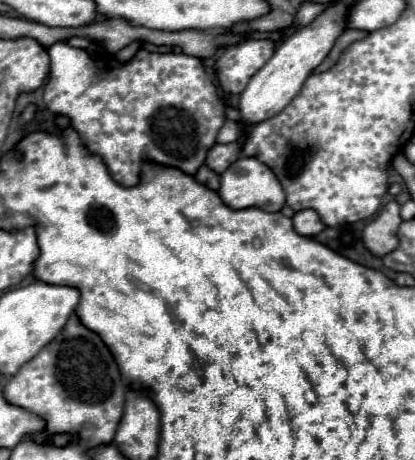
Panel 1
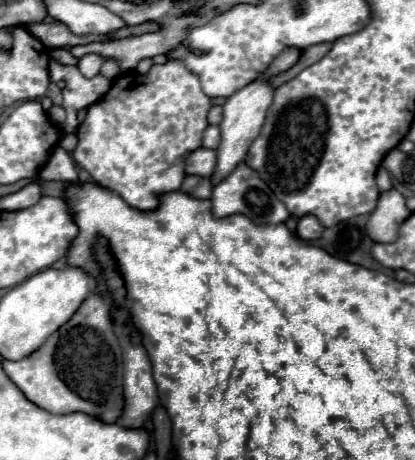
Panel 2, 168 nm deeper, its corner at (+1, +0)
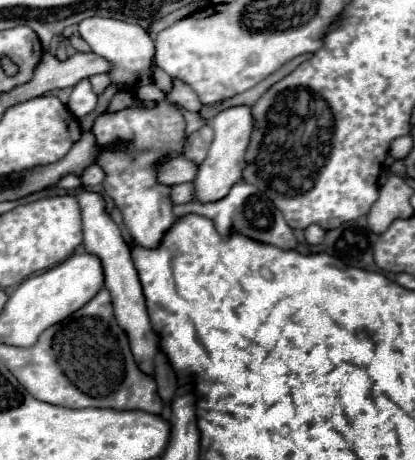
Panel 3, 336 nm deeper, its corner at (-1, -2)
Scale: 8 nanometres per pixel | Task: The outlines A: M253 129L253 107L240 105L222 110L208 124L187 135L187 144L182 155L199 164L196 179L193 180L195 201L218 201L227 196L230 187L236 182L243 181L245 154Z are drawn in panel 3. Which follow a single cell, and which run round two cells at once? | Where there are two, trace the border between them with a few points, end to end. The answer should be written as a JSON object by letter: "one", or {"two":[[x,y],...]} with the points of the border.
{"A":{"two":[[208,122],[213,132],[213,137],[207,149],[207,154],[200,164]]}}

